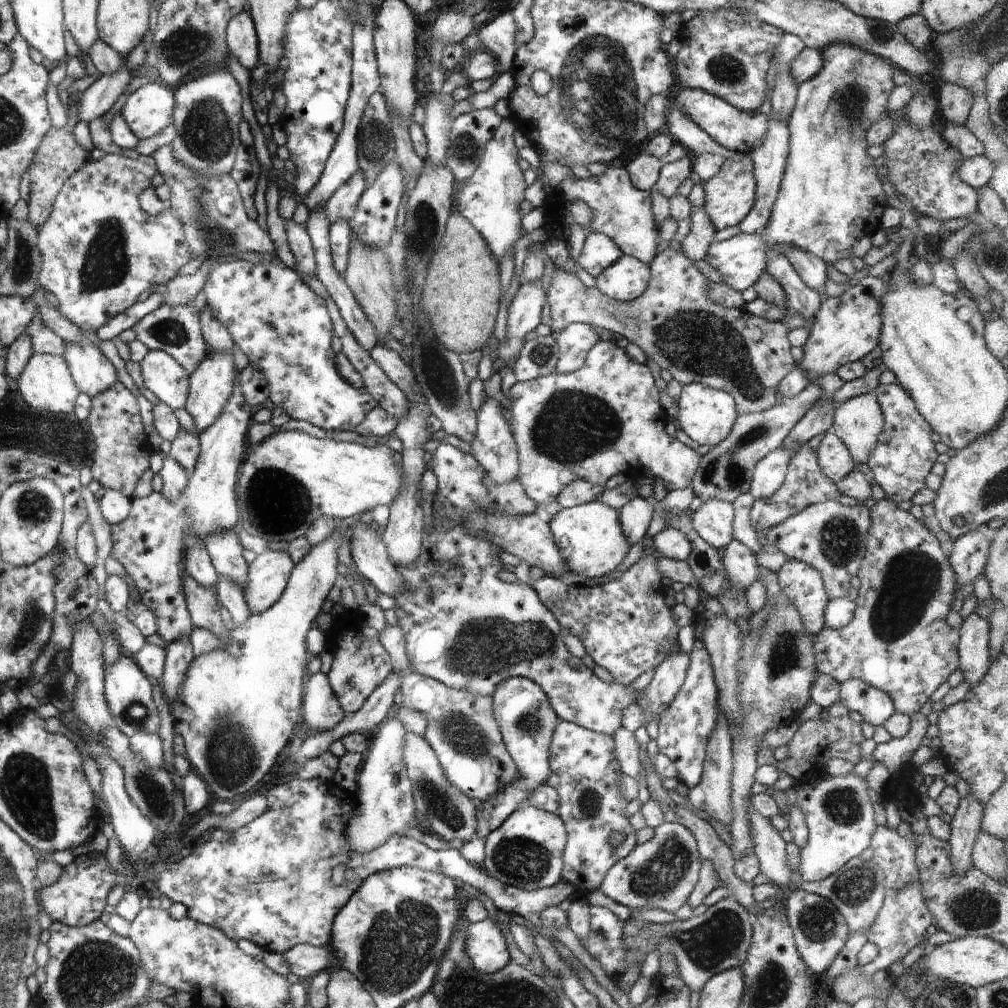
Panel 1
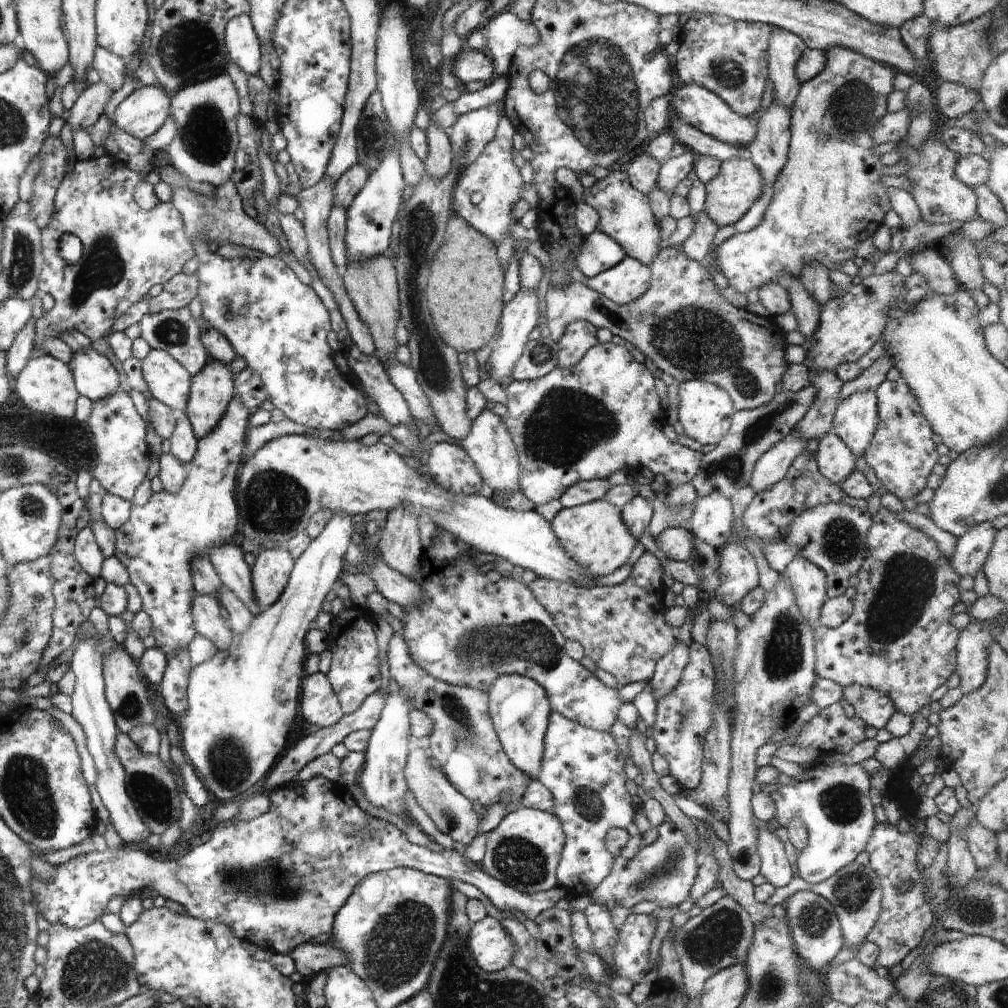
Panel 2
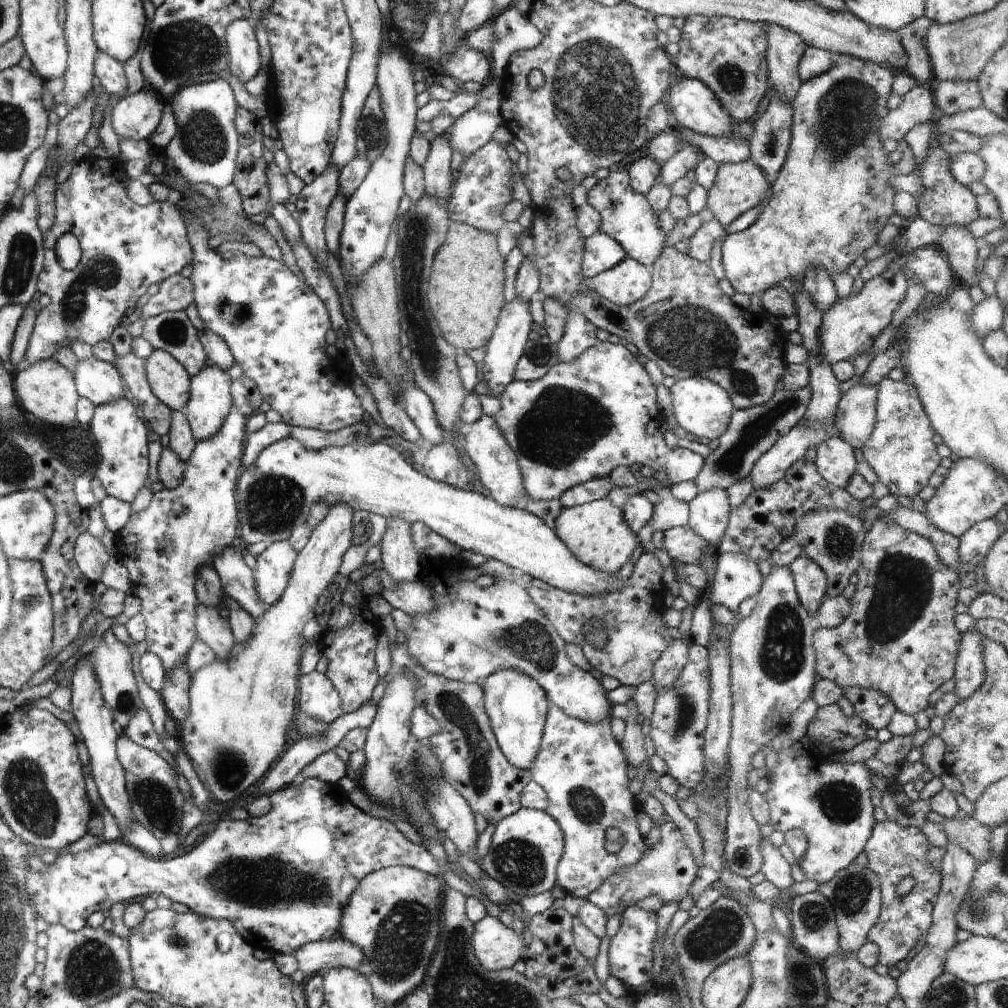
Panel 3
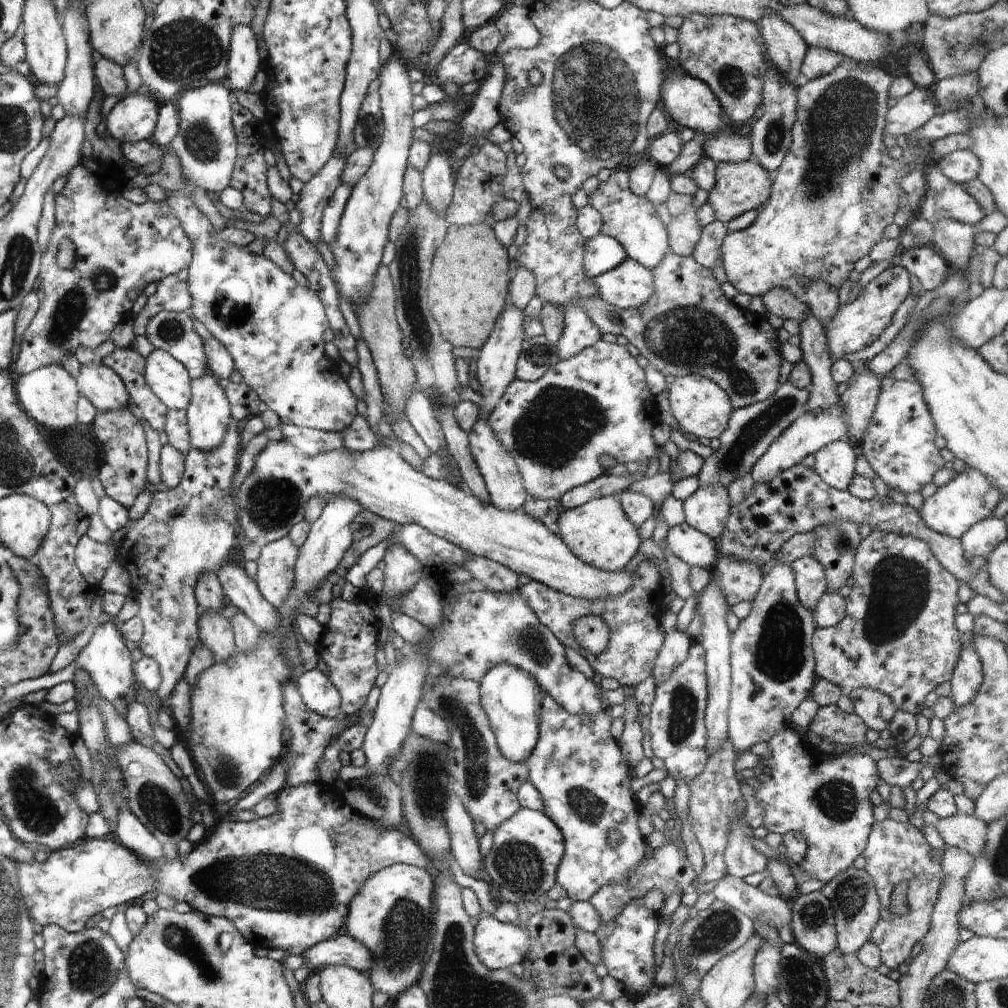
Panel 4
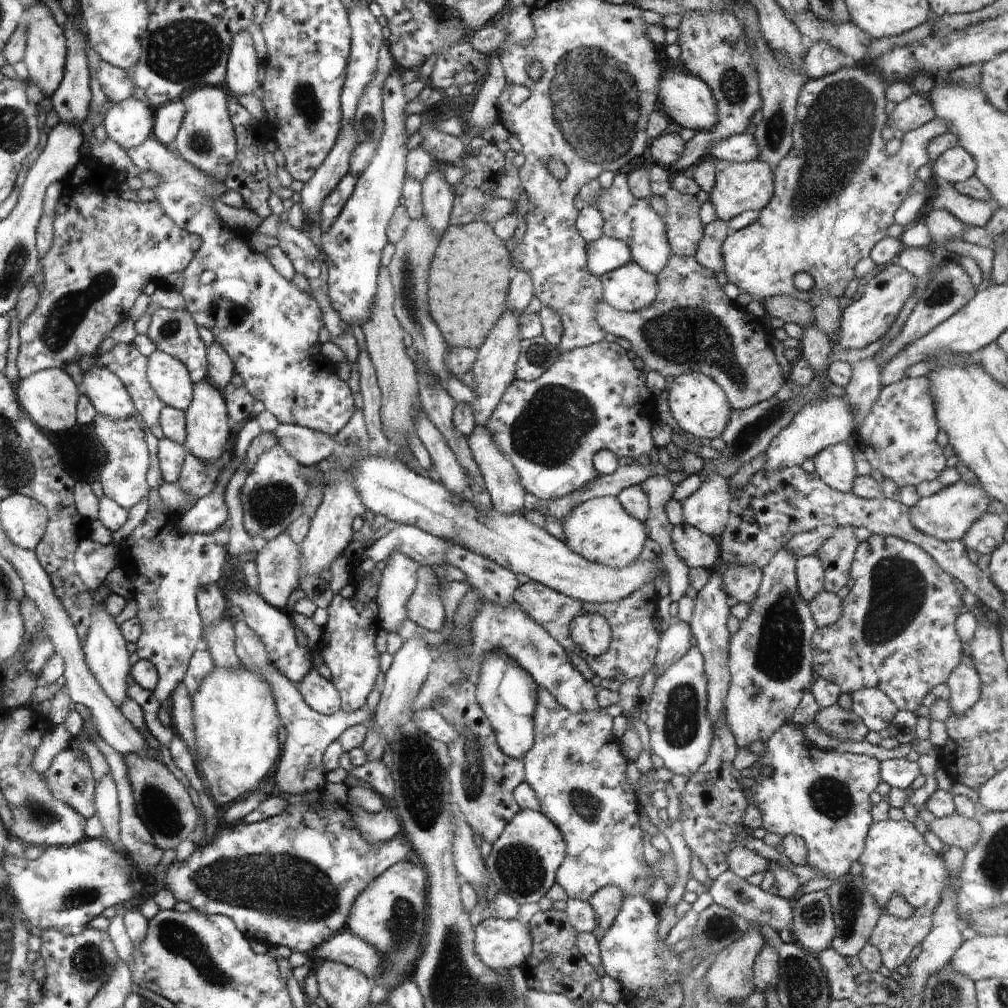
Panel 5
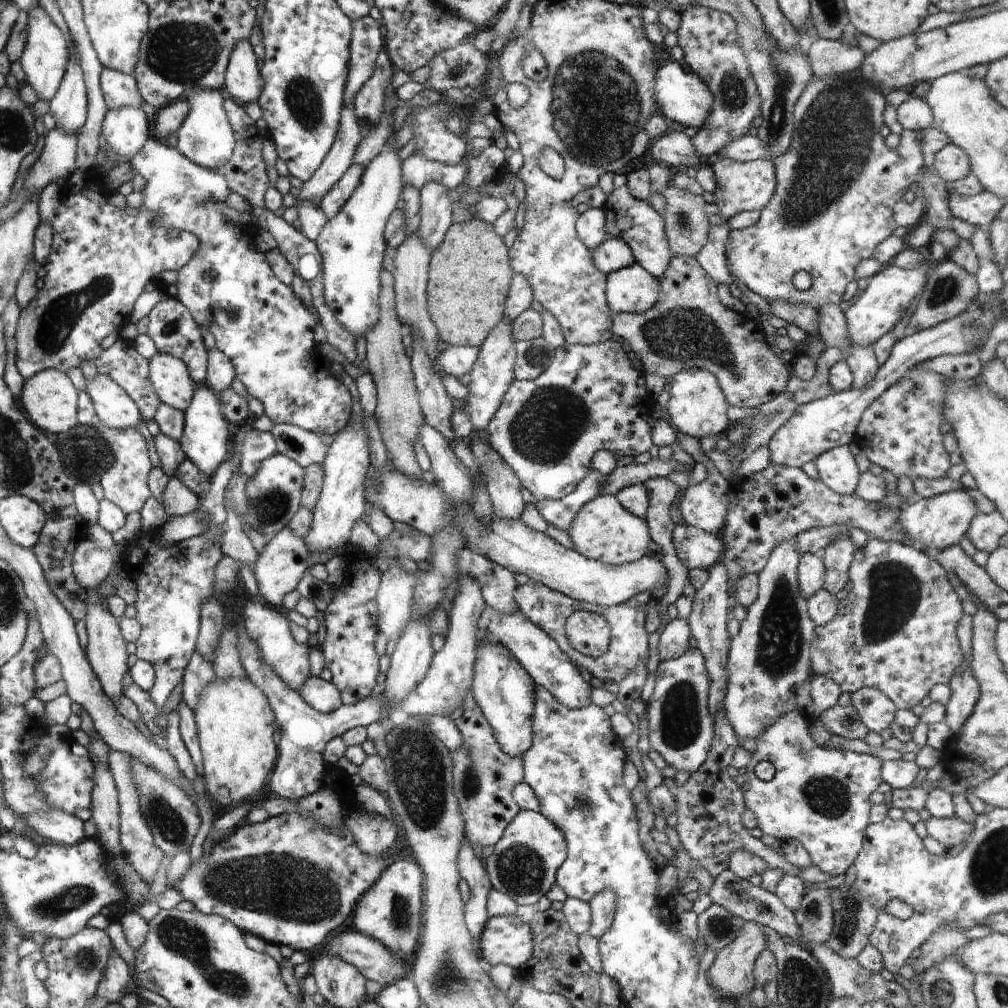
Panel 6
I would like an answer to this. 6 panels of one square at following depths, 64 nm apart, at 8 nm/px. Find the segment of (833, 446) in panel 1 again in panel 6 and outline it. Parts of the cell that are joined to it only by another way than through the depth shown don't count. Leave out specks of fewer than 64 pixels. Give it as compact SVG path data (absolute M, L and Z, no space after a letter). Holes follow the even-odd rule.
M848 445L820 454L814 464L821 482L838 496L852 496L861 476Z

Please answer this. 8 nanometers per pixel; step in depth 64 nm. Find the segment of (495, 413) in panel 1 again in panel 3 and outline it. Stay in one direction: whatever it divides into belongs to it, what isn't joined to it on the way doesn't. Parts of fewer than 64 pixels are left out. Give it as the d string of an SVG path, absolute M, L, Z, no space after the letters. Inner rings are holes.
M483 414L469 426L465 430L462 448L468 454L469 461L477 471L482 485L490 490L490 497L500 506L516 507L518 500L525 495L524 482L516 456L508 446L506 438L502 436L502 432L498 430L494 417Z

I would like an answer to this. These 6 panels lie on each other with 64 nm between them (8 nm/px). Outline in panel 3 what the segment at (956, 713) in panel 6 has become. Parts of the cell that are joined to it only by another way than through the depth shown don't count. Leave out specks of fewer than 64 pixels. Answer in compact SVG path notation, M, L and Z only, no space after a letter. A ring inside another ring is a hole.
M972 628L962 634L956 656L953 677L954 694L958 700L968 700L985 680L984 656L982 656L982 638L978 630Z

